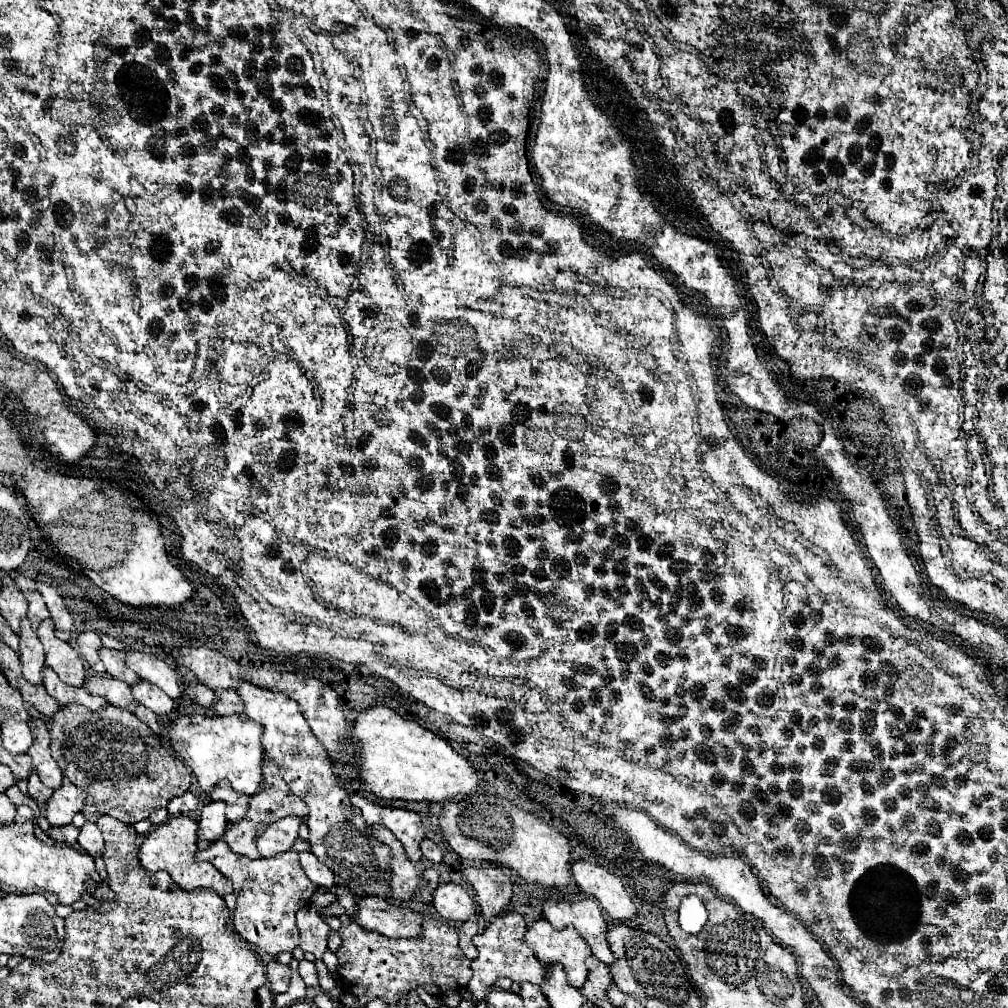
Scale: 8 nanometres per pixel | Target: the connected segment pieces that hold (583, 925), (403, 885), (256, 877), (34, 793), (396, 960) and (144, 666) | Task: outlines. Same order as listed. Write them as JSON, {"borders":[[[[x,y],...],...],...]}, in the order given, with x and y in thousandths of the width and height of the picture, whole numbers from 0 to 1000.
{"borders":[[[[543,892],[539,898],[539,908],[541,912],[551,920],[570,920],[574,928],[584,936],[588,947],[604,957],[610,955],[612,949],[608,947],[604,934],[602,934],[602,910],[598,902],[592,898],[588,892],[580,894],[555,894],[555,892]]],[[[368,818],[368,826],[382,838],[388,840],[390,850],[388,850],[388,878],[390,878],[390,892],[394,894],[406,894],[414,882],[416,882],[416,868],[412,858],[408,856],[408,852],[404,850],[400,838],[396,836],[396,832],[392,832],[384,820],[380,818]]],[[[221,832],[209,836],[207,842],[197,844],[195,852],[207,854],[215,860],[233,882],[235,900],[231,904],[233,924],[249,938],[261,941],[269,949],[275,949],[281,943],[291,943],[297,938],[297,928],[293,920],[293,906],[307,898],[309,888],[314,884],[314,878],[305,872],[295,844],[283,844],[273,850],[259,850],[255,854],[231,846]]],[[[31,767],[31,771],[29,771],[29,791],[33,791],[39,799],[43,799],[43,797],[49,795],[51,789],[53,789],[53,783],[45,781],[45,779],[39,775],[37,767]]],[[[338,908],[336,928],[340,932],[340,938],[334,943],[338,959],[336,975],[342,985],[356,989],[358,997],[364,997],[372,989],[390,997],[398,987],[414,979],[420,979],[426,987],[438,989],[445,983],[463,979],[467,971],[467,953],[455,939],[455,922],[430,908],[420,908],[418,928],[408,932],[386,932],[382,928],[362,924],[360,920],[354,920],[348,910]]],[[[128,646],[126,648],[126,660],[140,674],[150,676],[156,682],[160,682],[170,693],[176,693],[180,689],[176,668],[164,656],[156,654],[154,650],[146,650],[146,648],[138,648],[138,646]]]]}

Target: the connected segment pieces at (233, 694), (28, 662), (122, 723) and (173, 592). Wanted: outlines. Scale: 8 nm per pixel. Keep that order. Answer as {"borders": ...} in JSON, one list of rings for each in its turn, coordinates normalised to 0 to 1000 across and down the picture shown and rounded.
{"borders":[[[[215,686],[215,695],[211,697],[211,703],[219,711],[243,707],[243,699],[235,686]]],[[[29,614],[21,616],[21,656],[23,656],[23,670],[29,678],[41,680],[43,678],[43,664],[45,664],[45,646],[37,632],[37,628],[31,624]]],[[[64,699],[53,713],[51,713],[51,749],[59,757],[61,767],[76,781],[86,787],[86,797],[80,803],[84,813],[90,816],[94,809],[110,809],[122,816],[136,816],[146,813],[150,803],[166,801],[166,797],[186,785],[189,781],[189,765],[182,753],[164,741],[160,731],[150,725],[146,717],[142,717],[136,709],[120,703],[120,701],[104,701],[104,705],[88,705],[80,699]]],[[[136,515],[136,527],[132,527],[132,543],[128,543],[124,559],[116,559],[116,563],[108,563],[108,566],[90,566],[90,563],[82,563],[82,566],[96,582],[130,602],[176,602],[186,598],[191,590],[189,578],[184,574],[182,566],[170,561],[166,553],[164,537],[156,515]]]]}

